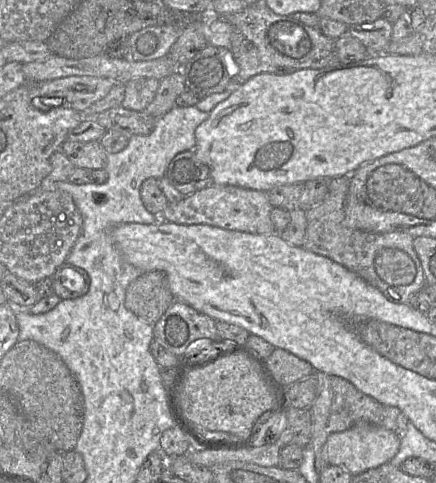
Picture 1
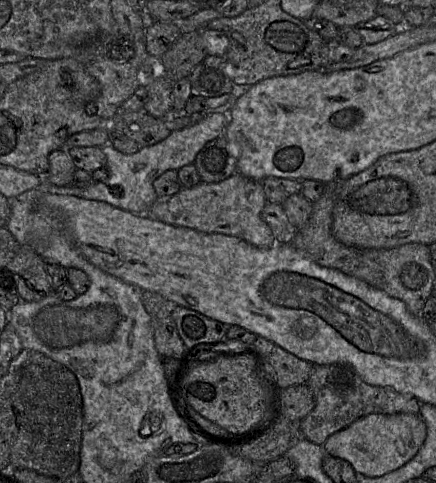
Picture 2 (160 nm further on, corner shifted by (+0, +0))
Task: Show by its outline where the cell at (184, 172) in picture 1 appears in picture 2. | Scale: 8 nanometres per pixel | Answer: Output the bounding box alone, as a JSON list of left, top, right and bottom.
[194,135,239,183]

